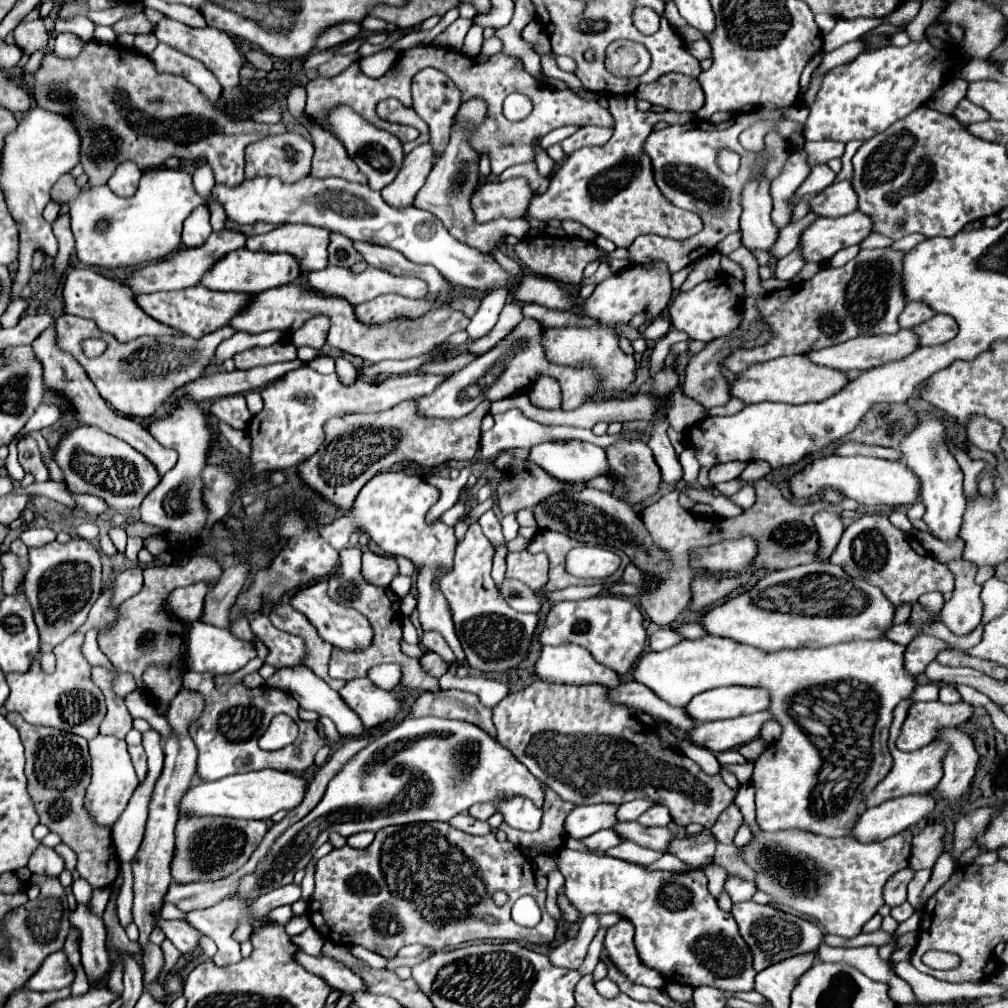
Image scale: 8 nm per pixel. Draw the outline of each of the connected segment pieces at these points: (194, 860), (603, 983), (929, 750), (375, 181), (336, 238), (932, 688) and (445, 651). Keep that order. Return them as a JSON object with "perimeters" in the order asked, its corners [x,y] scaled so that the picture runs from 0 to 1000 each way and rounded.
{"perimeters":[[[[180,809],[174,820],[174,848],[170,854],[172,874],[215,874],[233,866],[239,858],[245,856],[249,846],[257,840],[265,822],[267,820],[263,814]]],[[[602,969],[590,975],[590,980],[596,988],[602,991],[608,991],[615,985],[612,976]]],[[[896,693],[896,695],[888,701],[888,705],[886,705],[888,713],[886,713],[886,717],[884,717],[884,727],[882,727],[882,745],[884,745],[886,755],[888,755],[888,757],[886,757],[886,765],[882,765],[882,769],[880,769],[880,771],[868,781],[868,785],[862,789],[860,801],[868,801],[868,799],[874,799],[876,795],[882,795],[882,793],[888,793],[888,791],[896,791],[896,789],[904,789],[904,787],[928,785],[930,777],[932,777],[934,771],[936,771],[936,751],[938,751],[938,747],[939,747],[939,743],[941,743],[941,737],[939,737],[939,735],[928,733],[928,735],[924,735],[920,741],[916,741],[916,743],[912,743],[912,745],[904,745],[904,747],[892,745],[892,743],[888,741],[888,735],[890,735],[890,731],[892,731],[894,719],[896,719],[896,715],[900,713],[900,705],[902,705],[904,699],[906,699],[904,693]]],[[[332,104],[332,106],[322,114],[320,122],[316,120],[316,116],[305,114],[305,112],[301,112],[299,116],[295,116],[293,122],[299,124],[301,128],[318,126],[318,128],[326,130],[328,134],[332,134],[332,136],[340,142],[340,146],[344,148],[344,154],[354,162],[356,170],[364,176],[366,186],[370,186],[370,188],[374,188],[374,189],[378,189],[382,184],[386,184],[386,182],[394,176],[394,172],[396,172],[396,168],[398,168],[398,162],[400,162],[400,156],[402,156],[402,154],[400,154],[400,142],[396,140],[396,136],[392,136],[392,134],[388,134],[386,130],[376,128],[376,126],[372,126],[370,122],[362,120],[358,114],[354,114],[354,112],[352,112],[348,106],[344,106],[344,104]]],[[[330,231],[326,241],[326,263],[348,265],[354,259],[358,259],[358,251],[350,245],[350,239],[338,231]]],[[[930,678],[910,680],[910,684],[904,689],[906,695],[930,695],[930,691],[932,691],[932,680]]],[[[422,626],[420,628],[420,632],[418,632],[418,640],[426,646],[432,646],[432,648],[436,648],[439,654],[443,654],[443,658],[449,658],[451,656],[451,650],[449,650],[449,646],[445,644],[445,640],[443,640],[443,636],[436,630],[436,628],[432,628],[432,626]]]]}

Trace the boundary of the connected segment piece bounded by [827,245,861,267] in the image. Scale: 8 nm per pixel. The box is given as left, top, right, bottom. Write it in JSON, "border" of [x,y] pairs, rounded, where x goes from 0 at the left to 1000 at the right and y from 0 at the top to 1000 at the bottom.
{"border":[[[846,243],[846,245],[838,245],[834,249],[830,249],[822,259],[820,259],[820,265],[832,265],[832,263],[838,263],[842,261],[850,251],[854,249],[852,243]]]}

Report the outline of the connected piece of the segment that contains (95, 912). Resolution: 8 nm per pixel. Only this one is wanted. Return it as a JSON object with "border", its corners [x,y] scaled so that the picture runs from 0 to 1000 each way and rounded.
{"border":[[[94,882],[92,896],[88,900],[76,898],[70,906],[70,916],[80,920],[80,955],[90,979],[104,973],[110,963],[110,947],[104,939],[104,918],[100,912],[106,894],[108,882]]]}

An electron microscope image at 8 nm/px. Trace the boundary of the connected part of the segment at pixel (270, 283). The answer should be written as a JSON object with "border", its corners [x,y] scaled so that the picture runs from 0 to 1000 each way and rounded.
{"border":[[[235,247],[227,251],[221,259],[215,259],[211,269],[199,279],[207,287],[215,289],[235,289],[235,291],[259,291],[277,283],[291,281],[299,273],[299,263],[293,253],[285,251],[251,251],[247,247]]]}

